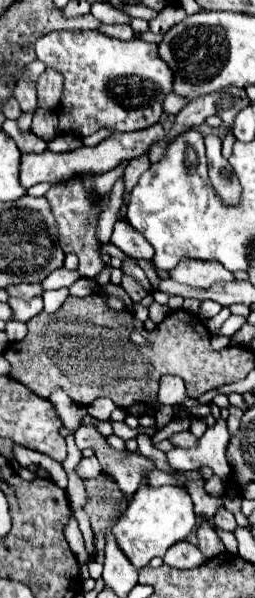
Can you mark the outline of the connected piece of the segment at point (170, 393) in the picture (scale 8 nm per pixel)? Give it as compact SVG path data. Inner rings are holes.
M165 375L160 380L159 400L164 405L189 406L189 398L186 394L186 386L183 380L178 376Z

